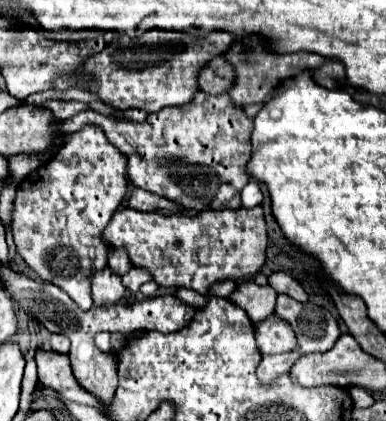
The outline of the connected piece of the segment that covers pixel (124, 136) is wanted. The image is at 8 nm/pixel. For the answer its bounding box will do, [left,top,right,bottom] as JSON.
[60,90,252,212]

